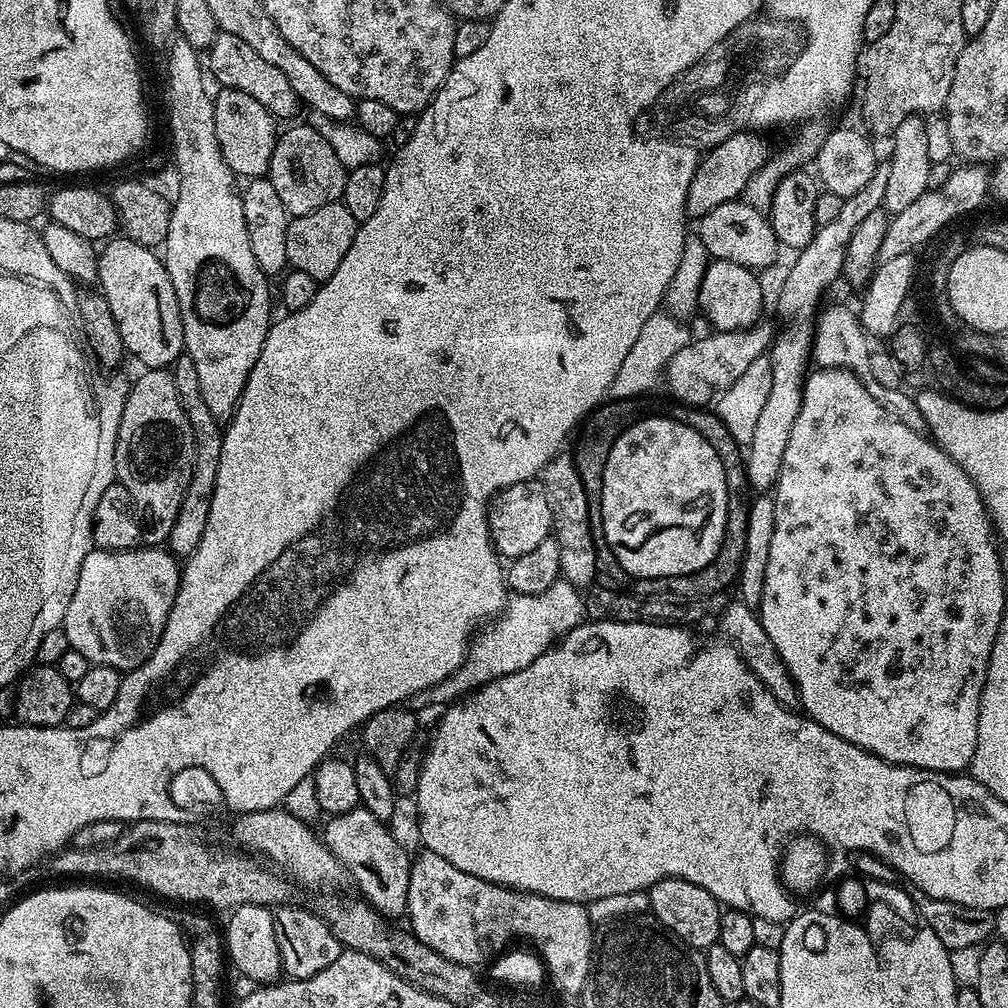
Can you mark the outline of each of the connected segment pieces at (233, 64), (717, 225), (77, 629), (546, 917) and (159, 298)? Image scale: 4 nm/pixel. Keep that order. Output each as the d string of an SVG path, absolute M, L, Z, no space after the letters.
M217 31L214 42L206 49L206 68L211 79L213 76L220 88L233 88L242 90L242 94L250 94L250 98L262 102L262 106L266 106L266 110L271 116L275 116L277 121L291 121L296 108L301 107L294 90L290 90L290 82L286 82L286 74L282 74L282 70L276 69L275 66L270 66L270 62L265 62L255 50L246 46L246 42L242 42L242 38L236 37L235 34Z
M747 199L722 202L710 214L699 217L695 235L702 242L712 260L738 262L738 266L746 266L753 270L768 268L782 252L782 245L777 240L772 224L761 209L748 203Z
M137 546L123 552L91 550L86 554L78 574L74 596L64 615L62 629L69 640L70 648L86 657L89 665L105 664L120 669L121 673L142 666L158 646L162 630L168 621L176 592L180 588L181 565L177 557L160 546Z
M420 850L420 853L412 856L406 916L407 919L412 919L412 935L430 946L430 950L442 954L442 958L450 958L453 966L487 965L488 960L494 958L496 948L500 948L500 944L504 944L508 936L532 936L531 947L542 956L548 956L548 964L552 964L550 972L556 972L560 988L568 988L568 992L583 993L588 972L592 969L594 925L585 905L546 898L533 892L519 892L517 888L503 888L501 884L491 884L474 874L466 874L466 870L458 870L458 866L446 862L442 854Z
M127 238L116 239L109 239L98 252L100 261L96 277L99 291L110 306L110 314L118 326L118 334L122 334L125 353L129 357L133 356L138 363L144 364L140 366L145 369L168 368L175 364L179 356L185 355L184 327L178 298L174 294L174 282L170 282L170 274L166 270L163 259L153 249Z

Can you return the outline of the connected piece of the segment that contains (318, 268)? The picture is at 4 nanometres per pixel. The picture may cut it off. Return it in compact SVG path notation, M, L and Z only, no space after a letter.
M342 202L318 206L318 210L310 210L310 214L293 216L289 219L286 230L286 258L293 269L302 274L310 274L318 282L323 282L338 270L342 258L346 258L346 250L350 250L350 242L354 242L358 222L350 210Z

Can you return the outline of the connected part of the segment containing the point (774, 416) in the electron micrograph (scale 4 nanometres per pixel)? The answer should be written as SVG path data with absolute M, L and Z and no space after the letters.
M877 166L870 182L866 182L866 186L858 190L858 194L844 197L842 210L838 210L837 216L831 222L819 225L812 241L795 253L796 261L780 284L780 297L776 300L776 308L788 325L781 332L779 329L772 343L772 377L770 390L766 394L766 406L762 406L762 414L758 414L758 422L754 425L754 438L750 438L746 446L748 483L753 489L757 488L757 493L764 494L775 489L776 479L780 476L782 454L786 454L786 442L790 438L791 428L794 427L794 418L798 418L798 410L802 406L804 382L810 372L808 360L810 364L810 357L814 352L813 320L821 307L820 299L836 279L841 279L846 246L854 230L858 230L858 225L866 219L866 214L884 207L887 173L887 167Z

